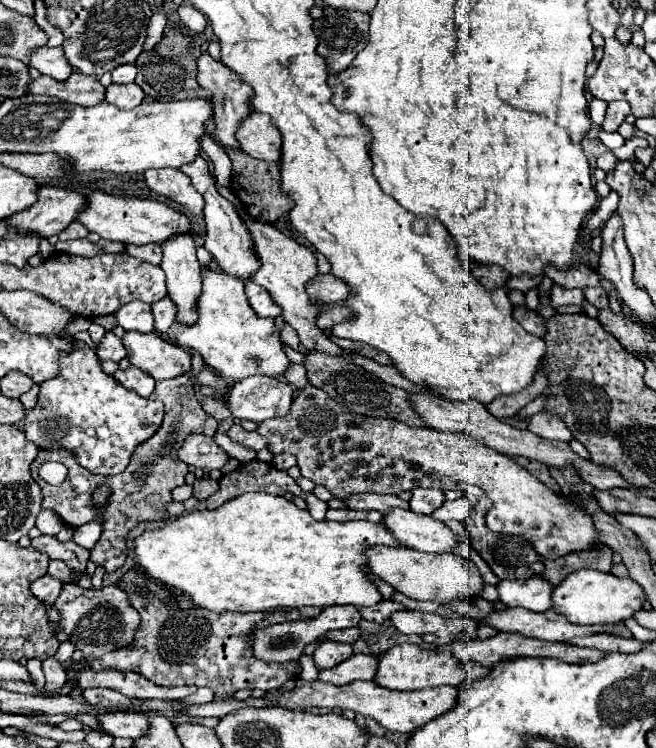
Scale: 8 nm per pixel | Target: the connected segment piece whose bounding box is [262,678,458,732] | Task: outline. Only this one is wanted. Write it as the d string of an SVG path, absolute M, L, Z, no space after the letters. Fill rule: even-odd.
M296 678L294 690L290 690L290 692L274 690L274 692L266 692L262 698L266 702L280 704L290 710L292 708L296 708L296 710L310 710L310 708L342 708L342 710L346 710L348 708L348 710L354 710L356 714L374 718L382 728L390 730L390 732L414 732L422 724L426 724L432 718L454 708L456 698L458 698L458 688L456 686L436 686L436 688L416 690L416 692L394 692L394 690L382 688L374 682L362 682L362 680L344 684L344 686L334 686L334 684L320 686L318 682L308 682L304 678Z

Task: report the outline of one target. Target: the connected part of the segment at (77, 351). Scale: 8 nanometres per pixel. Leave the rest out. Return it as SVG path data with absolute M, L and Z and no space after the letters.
M70 340L70 344L70 352L60 352L58 376L40 384L38 402L24 418L26 438L44 450L70 448L94 474L118 474L130 462L134 448L160 428L164 406L160 400L140 398L104 374L96 352L84 342Z

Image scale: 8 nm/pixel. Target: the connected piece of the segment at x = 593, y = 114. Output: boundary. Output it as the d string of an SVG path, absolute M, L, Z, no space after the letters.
M592 100L590 102L590 106L588 106L588 114L590 114L590 120L594 122L594 124L602 124L604 122L604 114L606 114L606 102L602 102L602 100Z

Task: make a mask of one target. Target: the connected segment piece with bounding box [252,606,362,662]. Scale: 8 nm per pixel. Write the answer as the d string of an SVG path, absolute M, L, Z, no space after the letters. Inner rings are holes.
M328 606L324 608L316 618L306 618L306 620L294 620L294 622L280 622L280 624L270 624L264 628L254 628L252 630L252 654L258 660L264 662L292 662L300 660L304 648L318 638L326 636L332 630L340 628L350 628L360 622L360 612L354 606Z

